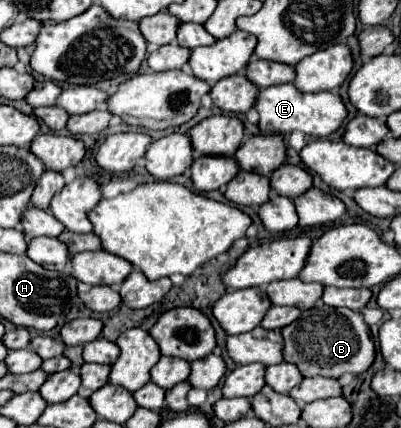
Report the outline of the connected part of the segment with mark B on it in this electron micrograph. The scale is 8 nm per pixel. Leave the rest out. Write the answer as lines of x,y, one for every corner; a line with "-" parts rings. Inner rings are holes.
317,304
311,310
303,310
303,314
281,332
285,338
285,362
293,362
303,376
339,378
345,372
361,374
373,364
377,354
375,340
369,326
363,322
363,314
349,308

